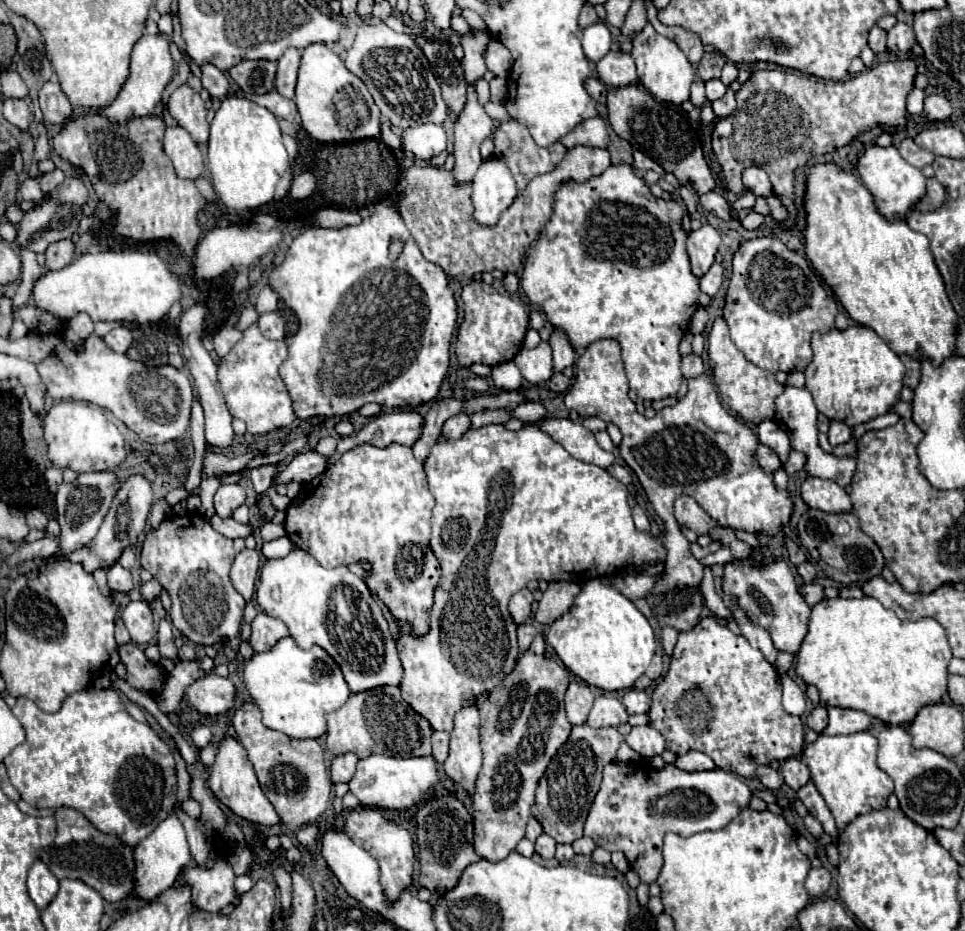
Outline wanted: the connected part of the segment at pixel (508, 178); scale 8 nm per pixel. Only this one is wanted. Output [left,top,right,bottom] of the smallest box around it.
[473,159,517,227]

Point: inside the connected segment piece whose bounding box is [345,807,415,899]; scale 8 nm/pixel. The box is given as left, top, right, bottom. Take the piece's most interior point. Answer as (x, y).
(389, 843)

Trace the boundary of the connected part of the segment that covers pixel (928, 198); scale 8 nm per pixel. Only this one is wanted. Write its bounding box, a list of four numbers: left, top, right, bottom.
[915,177,945,211]

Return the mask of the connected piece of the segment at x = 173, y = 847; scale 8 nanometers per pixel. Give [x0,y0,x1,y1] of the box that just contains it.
[135,815,191,901]

